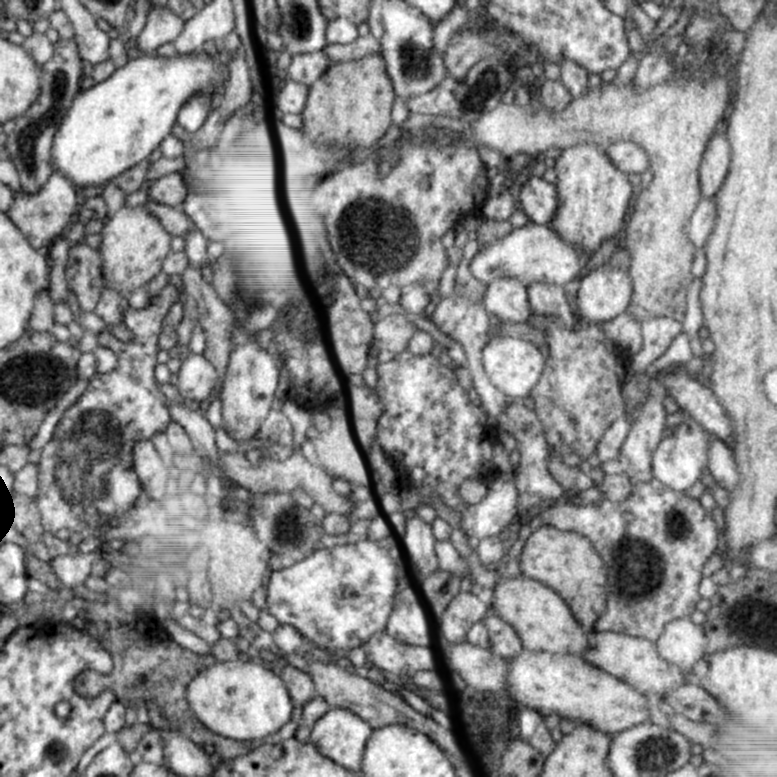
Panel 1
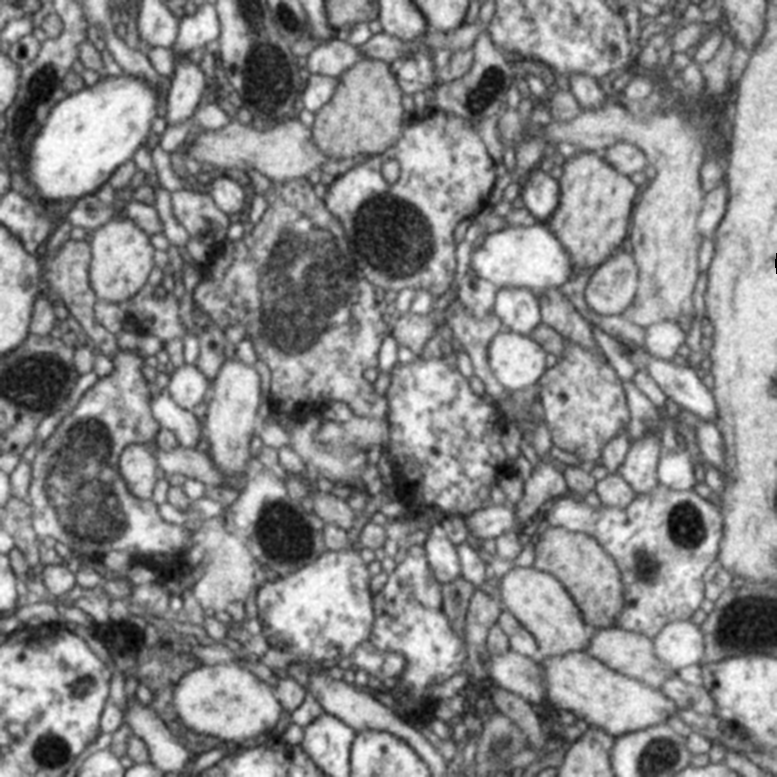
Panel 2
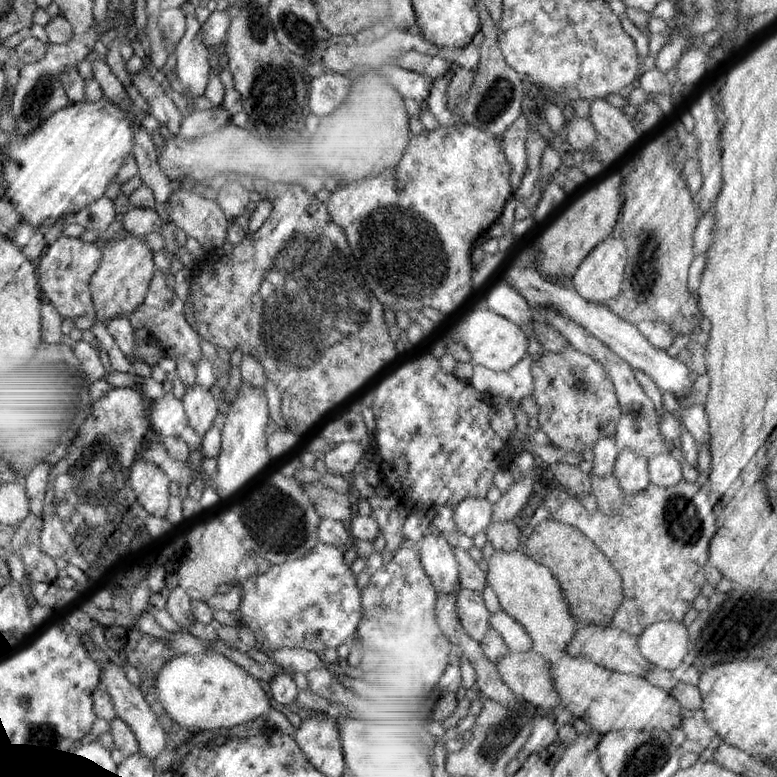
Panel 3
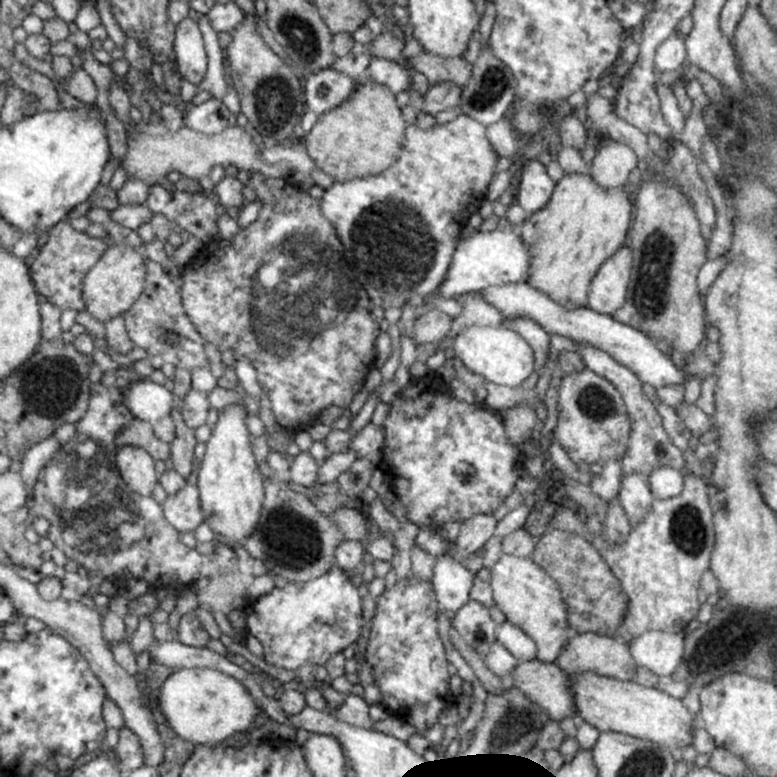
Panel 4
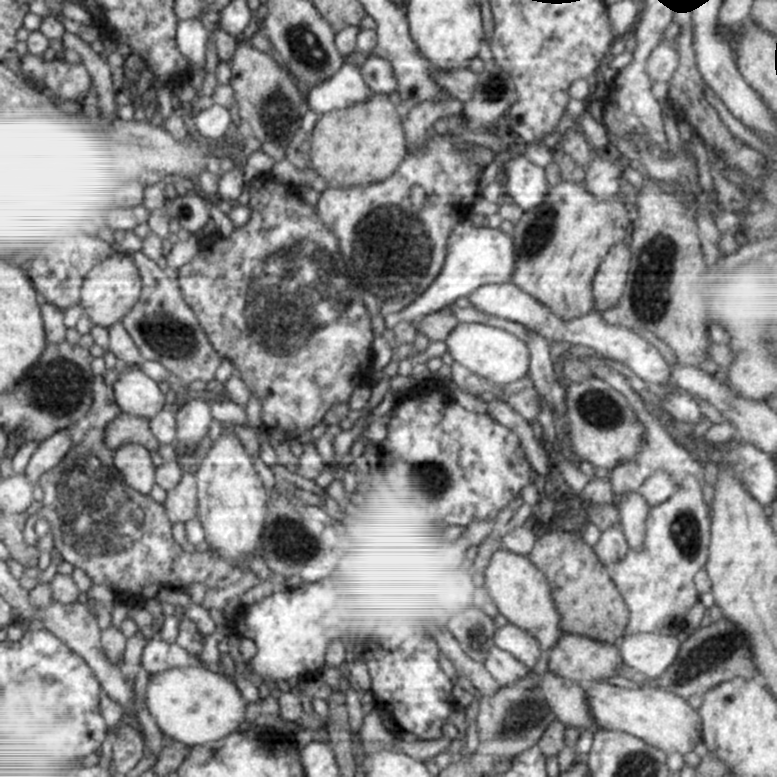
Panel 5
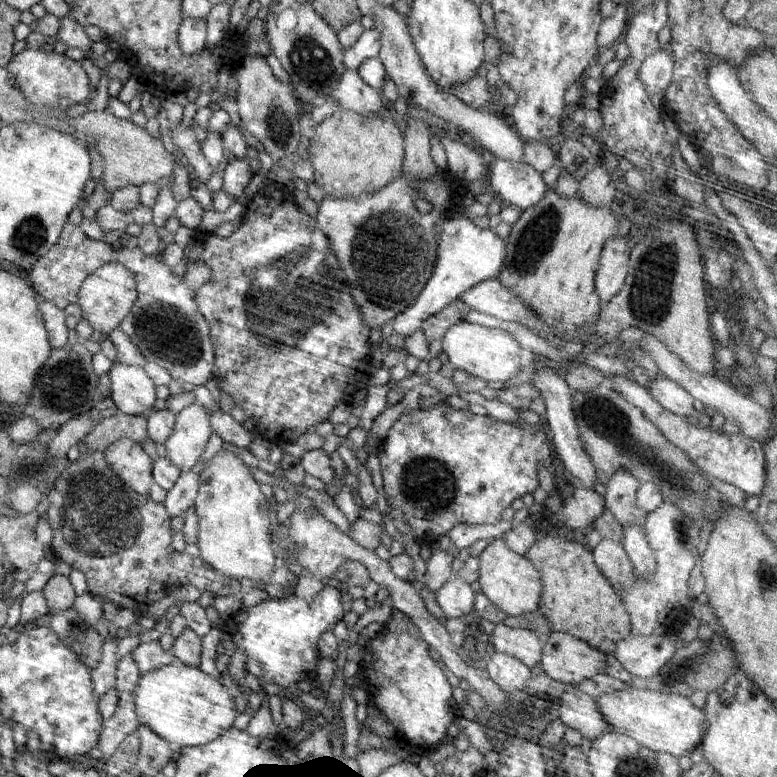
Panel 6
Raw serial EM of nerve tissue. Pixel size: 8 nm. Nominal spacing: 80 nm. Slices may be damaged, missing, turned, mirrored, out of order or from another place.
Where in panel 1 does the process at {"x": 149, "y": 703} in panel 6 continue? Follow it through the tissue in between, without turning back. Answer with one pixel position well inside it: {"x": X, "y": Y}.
{"x": 237, "y": 700}

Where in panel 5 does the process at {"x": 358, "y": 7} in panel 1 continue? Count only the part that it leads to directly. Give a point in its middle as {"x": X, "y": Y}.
{"x": 337, "y": 3}

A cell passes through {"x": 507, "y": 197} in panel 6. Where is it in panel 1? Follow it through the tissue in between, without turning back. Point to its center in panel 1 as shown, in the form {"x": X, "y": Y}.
{"x": 539, "y": 198}

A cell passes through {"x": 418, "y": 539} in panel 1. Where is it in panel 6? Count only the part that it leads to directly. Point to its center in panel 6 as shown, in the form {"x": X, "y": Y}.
{"x": 456, "y": 598}

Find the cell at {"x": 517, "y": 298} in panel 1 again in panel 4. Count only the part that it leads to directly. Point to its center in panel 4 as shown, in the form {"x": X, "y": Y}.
{"x": 539, "y": 339}

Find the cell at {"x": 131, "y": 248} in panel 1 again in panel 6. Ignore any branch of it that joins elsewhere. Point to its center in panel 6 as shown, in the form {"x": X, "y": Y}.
{"x": 106, "y": 298}

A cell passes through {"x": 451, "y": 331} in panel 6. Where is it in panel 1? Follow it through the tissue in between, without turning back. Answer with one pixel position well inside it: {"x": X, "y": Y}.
{"x": 514, "y": 366}

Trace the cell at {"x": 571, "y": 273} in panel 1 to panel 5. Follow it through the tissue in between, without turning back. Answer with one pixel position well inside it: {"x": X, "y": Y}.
{"x": 476, "y": 256}

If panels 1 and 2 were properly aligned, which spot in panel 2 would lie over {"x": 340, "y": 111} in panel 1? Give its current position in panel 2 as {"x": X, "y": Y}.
{"x": 353, "y": 108}

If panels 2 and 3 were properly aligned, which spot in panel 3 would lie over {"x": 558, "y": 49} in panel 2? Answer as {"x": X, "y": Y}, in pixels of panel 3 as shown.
{"x": 568, "y": 62}

